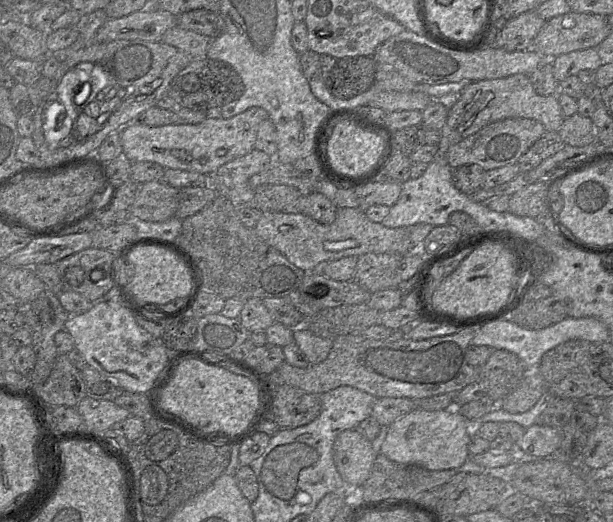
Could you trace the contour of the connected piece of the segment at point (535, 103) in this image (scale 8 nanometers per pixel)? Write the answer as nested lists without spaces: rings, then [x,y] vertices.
[[[515,74],[504,78],[473,81],[458,94],[458,100],[449,108],[444,126],[440,130],[438,157],[446,157],[448,149],[483,127],[507,118],[527,118],[540,122],[546,131],[559,132],[564,115],[557,95],[539,95],[528,74]]]

